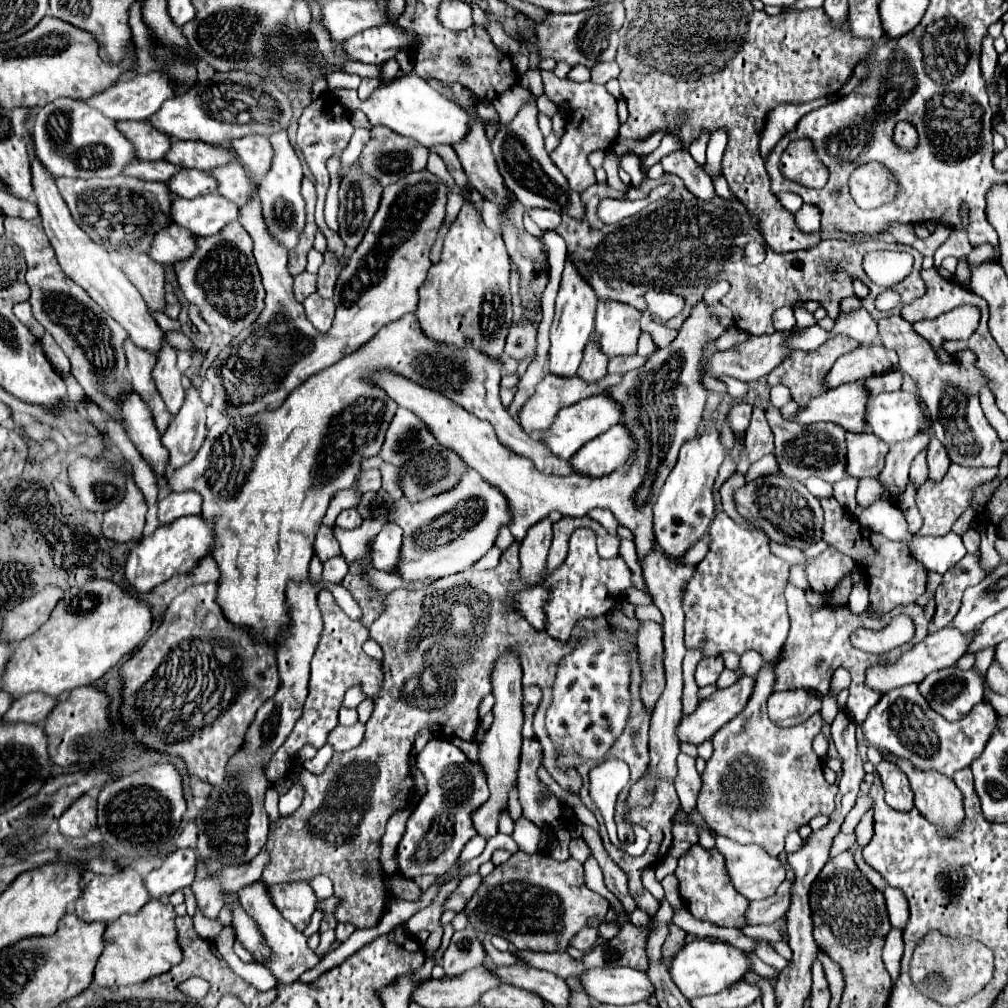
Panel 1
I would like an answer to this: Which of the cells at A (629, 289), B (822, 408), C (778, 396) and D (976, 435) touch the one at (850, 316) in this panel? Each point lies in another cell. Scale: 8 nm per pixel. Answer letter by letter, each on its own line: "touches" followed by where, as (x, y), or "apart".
A: touches (861, 305)
B: apart
C: apart
D: touches (878, 331)

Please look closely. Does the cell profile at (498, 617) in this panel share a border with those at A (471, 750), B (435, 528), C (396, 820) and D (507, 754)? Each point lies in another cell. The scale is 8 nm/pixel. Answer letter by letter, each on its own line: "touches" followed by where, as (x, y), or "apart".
A: touches (463, 739)
B: touches (453, 573)
C: touches (383, 835)
D: touches (495, 663)

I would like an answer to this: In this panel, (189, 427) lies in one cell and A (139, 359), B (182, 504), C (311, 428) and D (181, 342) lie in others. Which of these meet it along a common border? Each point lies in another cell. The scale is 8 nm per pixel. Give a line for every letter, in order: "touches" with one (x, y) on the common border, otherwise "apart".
A: touches (167, 425)
B: apart
C: touches (195, 453)
D: apart

